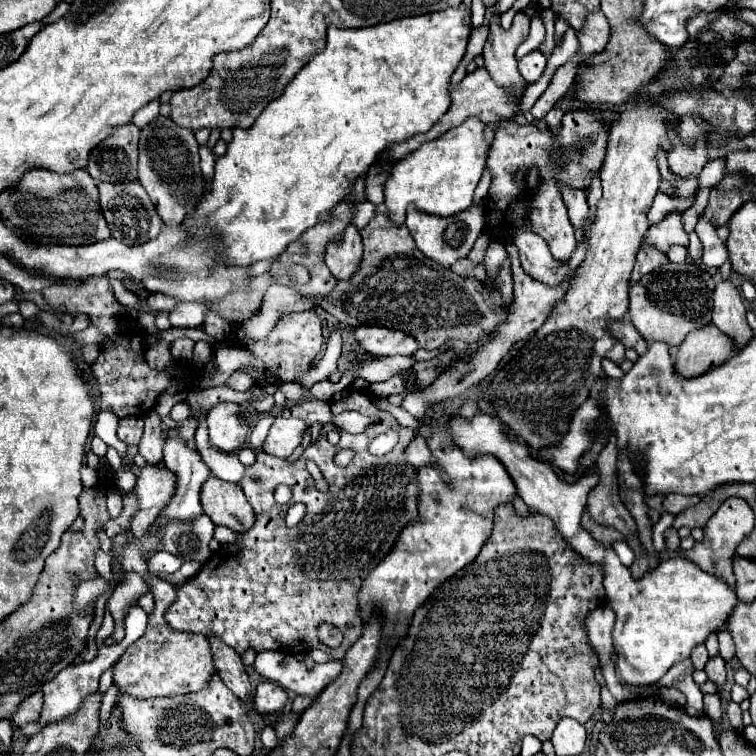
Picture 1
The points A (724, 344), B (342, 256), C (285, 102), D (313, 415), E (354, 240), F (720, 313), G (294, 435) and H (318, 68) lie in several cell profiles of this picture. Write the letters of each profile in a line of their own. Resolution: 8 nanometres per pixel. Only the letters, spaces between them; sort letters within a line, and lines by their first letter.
A
B E
C H
D
F
G

